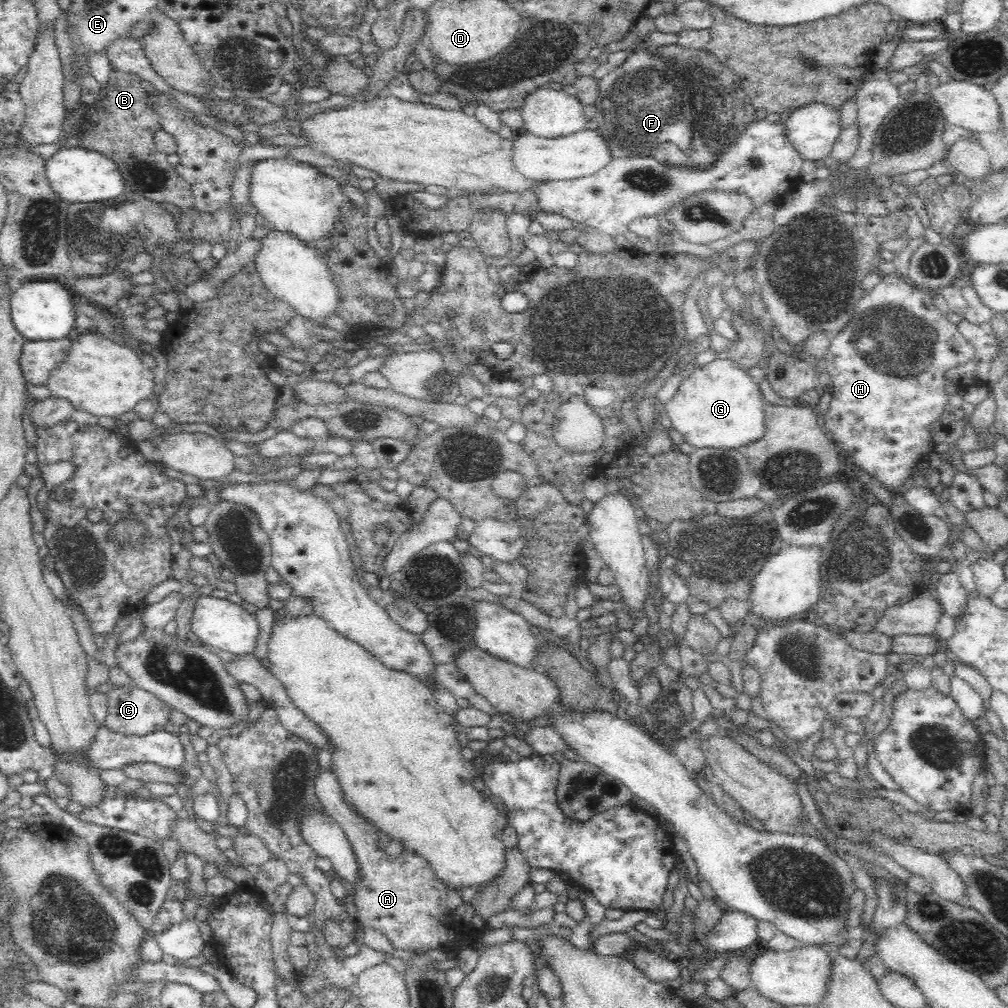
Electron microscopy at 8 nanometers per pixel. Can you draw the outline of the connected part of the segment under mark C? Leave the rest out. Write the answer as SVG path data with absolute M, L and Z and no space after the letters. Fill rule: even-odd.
M115 686L104 694L106 696L106 716L103 726L114 734L120 734L124 738L142 738L146 734L164 730L170 723L170 710L164 702L154 697L150 692L141 690L136 686Z

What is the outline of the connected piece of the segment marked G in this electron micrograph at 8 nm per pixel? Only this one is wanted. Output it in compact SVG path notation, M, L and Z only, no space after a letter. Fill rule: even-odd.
M714 360L706 365L697 367L695 371L689 376L684 378L678 387L676 393L673 397L664 404L668 418L672 421L672 427L684 436L684 440L688 444L692 444L696 449L740 449L742 450L744 446L751 445L753 442L760 440L765 433L764 426L764 413L762 410L762 404L764 403L764 397L759 390L759 383L752 380L753 378L748 372L741 370L734 362L730 360Z

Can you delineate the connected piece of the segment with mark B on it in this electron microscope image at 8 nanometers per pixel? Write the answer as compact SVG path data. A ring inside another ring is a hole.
M115 66L111 67L111 74L108 74L108 78L104 78L104 82L100 82L100 90L96 90L93 104L79 101L72 112L65 114L64 110L60 126L64 134L61 134L61 138L80 138L80 142L75 147L93 150L112 159L116 169L122 174L120 180L124 181L124 190L140 194L158 204L170 203L181 212L190 209L194 202L190 184L178 174L174 165L168 163L167 154L158 151L155 145L155 134L163 128L163 118L160 118L158 113L158 91L150 82L139 76L129 73L127 70L118 70Z

